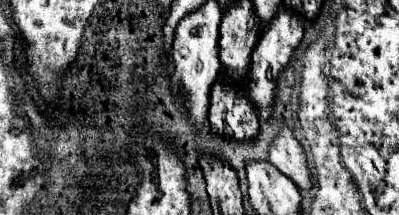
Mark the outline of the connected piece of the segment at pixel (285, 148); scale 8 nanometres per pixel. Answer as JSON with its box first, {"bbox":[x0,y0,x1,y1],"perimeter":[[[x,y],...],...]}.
{"bbox":[269,127,311,189],"perimeter":[[[289,127],[279,129],[269,145],[269,161],[283,171],[299,189],[309,189],[311,179],[305,167],[305,153]]]}

